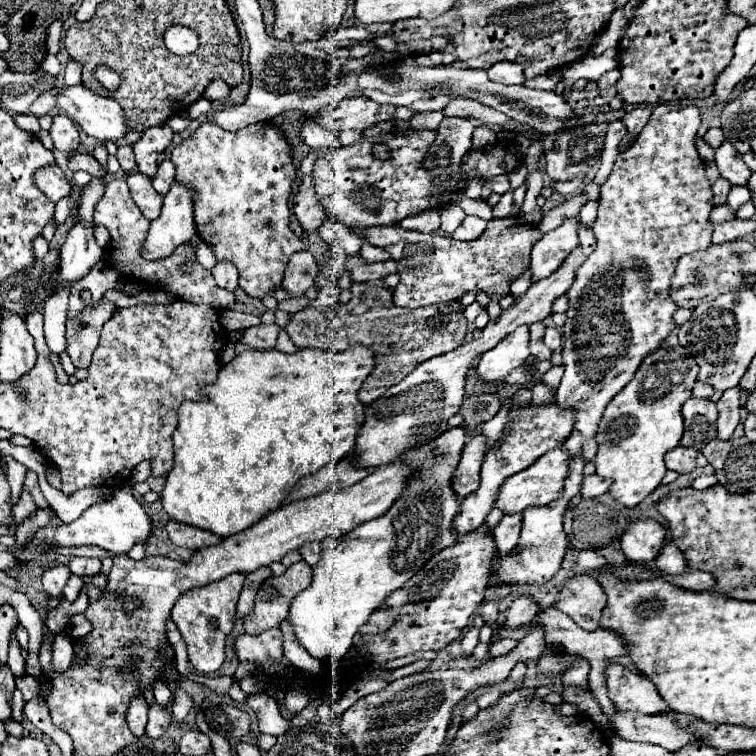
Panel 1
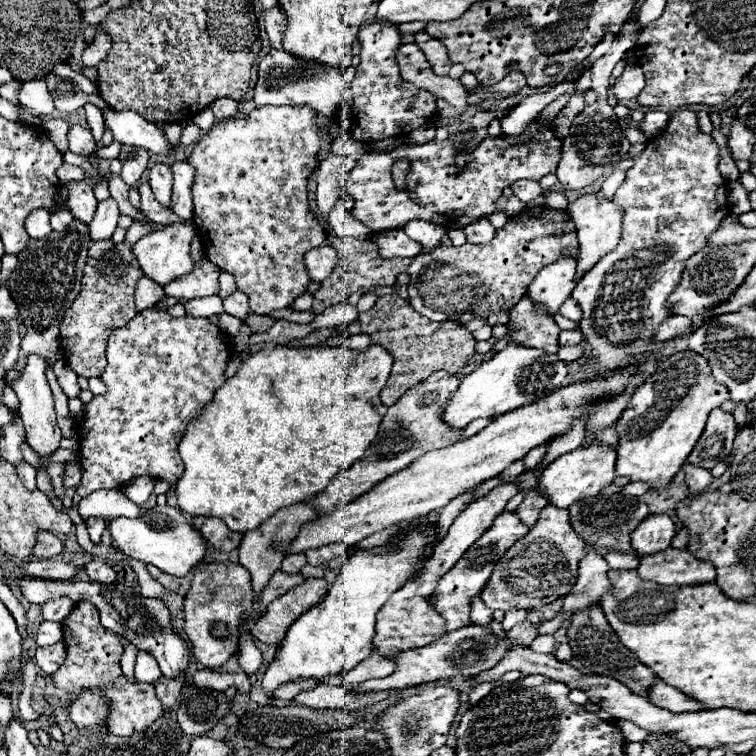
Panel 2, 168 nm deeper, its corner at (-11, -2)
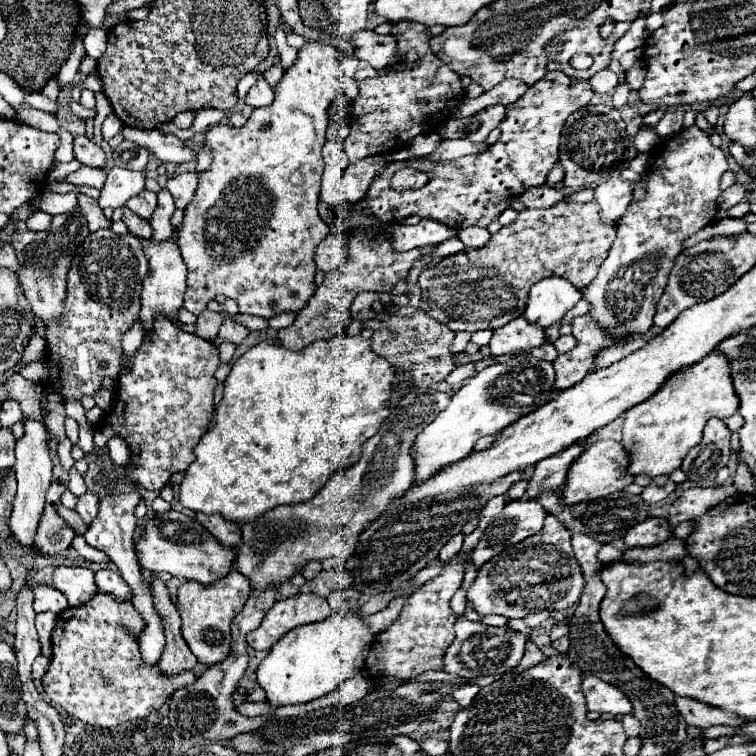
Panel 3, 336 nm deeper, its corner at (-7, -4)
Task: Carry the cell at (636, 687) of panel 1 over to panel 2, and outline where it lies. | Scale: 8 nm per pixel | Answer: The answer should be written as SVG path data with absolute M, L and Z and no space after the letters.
M657 680L653 684L653 688L649 690L649 702L653 702L659 708L665 708L669 712L675 712L675 714L705 710L703 704L699 704L699 700L693 700L691 696L685 696L683 692L679 692L673 686L667 686L661 680Z

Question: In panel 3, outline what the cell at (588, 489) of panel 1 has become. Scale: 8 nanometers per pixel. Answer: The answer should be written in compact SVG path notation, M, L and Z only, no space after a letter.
M653 478L651 484L641 492L641 498L645 504L655 504L667 498L673 490L675 490L675 484L669 478Z

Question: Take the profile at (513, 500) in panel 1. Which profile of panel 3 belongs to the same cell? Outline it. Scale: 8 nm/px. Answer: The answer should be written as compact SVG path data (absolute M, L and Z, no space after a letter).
M613 440L593 442L567 470L567 478L563 484L565 502L577 504L583 500L597 500L617 490L623 490L627 484L633 482L633 476L623 474L623 466L627 466L627 452L623 450L621 442L613 442Z

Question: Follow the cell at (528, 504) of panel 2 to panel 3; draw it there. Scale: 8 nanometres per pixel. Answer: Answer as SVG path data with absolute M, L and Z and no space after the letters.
M571 444L567 450L545 458L543 462L539 462L533 470L533 476L529 478L529 486L527 486L527 498L529 500L537 500L543 492L547 490L557 490L563 484L563 478L567 474L567 466L583 452L583 448L579 448L579 444Z

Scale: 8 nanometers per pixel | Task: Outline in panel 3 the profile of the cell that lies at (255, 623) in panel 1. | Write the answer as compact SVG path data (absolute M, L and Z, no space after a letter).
M295 594L291 598L275 602L275 606L263 618L261 626L247 634L247 642L255 650L271 650L271 646L289 630L301 624L319 622L329 614L329 602L319 594Z

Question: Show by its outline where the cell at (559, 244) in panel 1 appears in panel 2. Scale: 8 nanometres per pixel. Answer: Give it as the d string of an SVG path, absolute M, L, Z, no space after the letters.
M561 258L551 266L545 266L529 286L529 298L533 304L543 304L551 316L559 312L559 304L575 290L575 268L573 258Z

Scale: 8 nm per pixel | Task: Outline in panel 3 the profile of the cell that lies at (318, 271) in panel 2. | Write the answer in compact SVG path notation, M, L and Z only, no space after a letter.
M327 236L315 250L315 266L321 272L337 270L347 258L347 244L339 236Z

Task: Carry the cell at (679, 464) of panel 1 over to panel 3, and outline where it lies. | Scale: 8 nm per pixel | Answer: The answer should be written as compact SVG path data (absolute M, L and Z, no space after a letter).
M729 484L729 486L717 486L717 488L701 488L701 486L695 486L695 488L689 488L685 490L673 504L671 504L671 510L669 510L669 524L671 528L677 526L679 522L685 522L685 520L693 520L701 514L705 514L711 506L719 504L721 500L729 498L737 494L737 486L735 484Z

